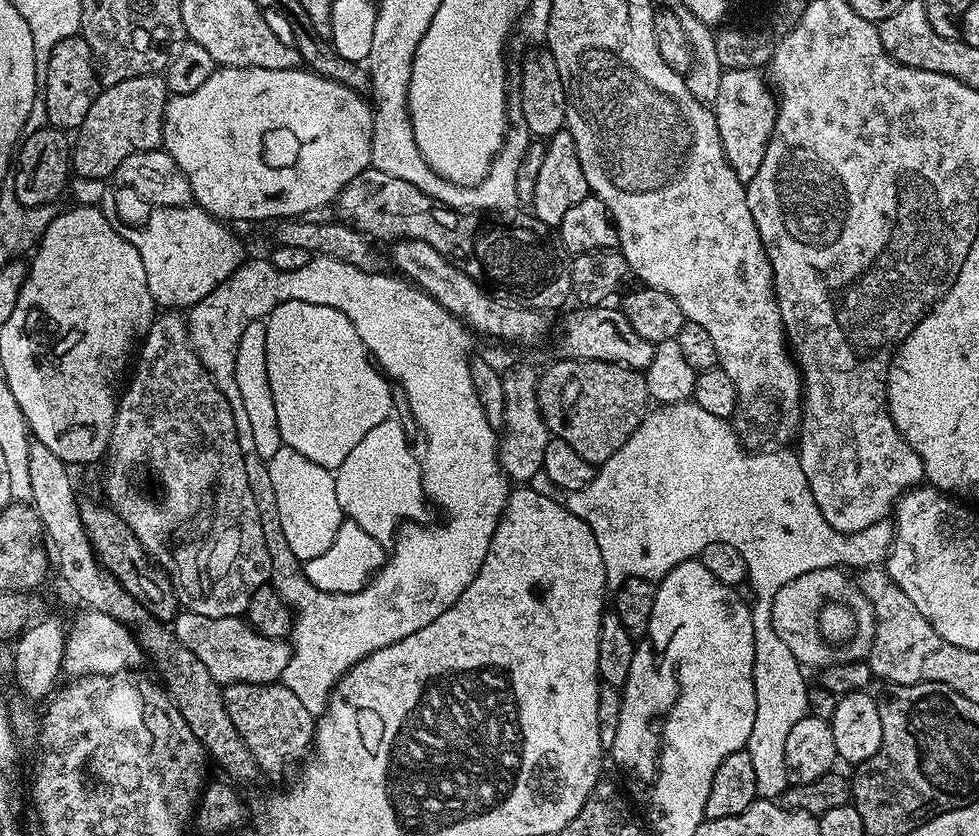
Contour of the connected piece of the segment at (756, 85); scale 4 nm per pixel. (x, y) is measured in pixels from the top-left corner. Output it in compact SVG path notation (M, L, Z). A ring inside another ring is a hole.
M755 68L725 70L714 103L722 150L734 174L738 174L738 178L745 186L754 178L754 174L758 174L758 166L762 166L762 158L766 154L766 146L770 142L776 121L777 97L766 83L765 77L763 80L760 75Z

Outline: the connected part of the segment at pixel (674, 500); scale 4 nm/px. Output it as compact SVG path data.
M695 402L656 406L645 416L638 426L638 430L634 430L634 434L630 434L630 438L626 438L623 446L604 464L599 465L598 471L592 477L596 481L596 508L588 508L588 520L592 520L590 530L598 542L598 550L602 550L606 584L612 590L619 588L625 580L630 578L642 578L653 582L659 581L660 577L669 572L674 566L699 557L700 552L706 550L706 546L710 546L710 542L726 542L730 546L734 546L734 550L738 550L738 554L742 554L742 558L748 567L747 587L752 587L752 592L756 595L756 601L753 599L750 604L752 621L754 622L756 713L754 714L754 730L750 730L746 751L750 754L751 762L754 765L757 797L771 801L775 801L790 787L788 775L786 774L786 734L790 734L790 729L801 718L809 715L807 694L810 687L809 681L804 681L805 669L796 661L794 654L790 654L786 642L782 642L782 638L778 638L778 630L774 630L772 625L772 600L778 594L778 590L782 590L782 586L786 586L786 582L794 582L794 578L798 578L802 574L810 574L814 570L822 570L823 568L838 568L841 570L856 568L855 570L863 570L887 561L888 550L892 547L892 533L894 531L894 524L891 519L874 522L874 526L866 526L866 530L858 530L857 532L834 530L834 526L830 526L830 522L826 522L826 518L822 518L822 510L818 510L818 502L814 502L814 494L810 494L810 482L806 482L806 474L802 474L799 455L795 451L784 451L788 450L749 450L742 443L740 437L736 435L735 428L725 417L710 414L710 410L702 410L702 406L698 406Z

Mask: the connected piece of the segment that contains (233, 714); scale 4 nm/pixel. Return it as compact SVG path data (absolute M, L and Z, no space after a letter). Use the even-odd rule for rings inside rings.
M282 682L229 684L223 693L226 714L230 714L230 722L234 722L234 730L238 730L242 742L250 746L250 754L254 754L256 765L265 777L280 776L287 764L303 761L309 755L316 738L318 720L294 690Z

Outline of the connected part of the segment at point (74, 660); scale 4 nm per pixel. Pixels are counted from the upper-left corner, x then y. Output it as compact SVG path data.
M84 610L67 629L64 637L64 669L72 674L120 674L125 670L136 670L146 660L146 653L136 639L136 633L110 614Z

